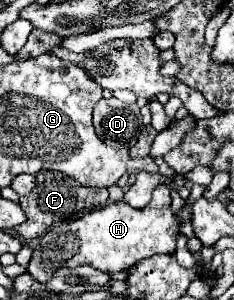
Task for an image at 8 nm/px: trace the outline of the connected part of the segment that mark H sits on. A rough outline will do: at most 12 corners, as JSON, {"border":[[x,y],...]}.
{"border":[[170,189],[134,209],[124,201],[48,231],[28,263],[46,283],[60,267],[116,273],[176,251]]}

